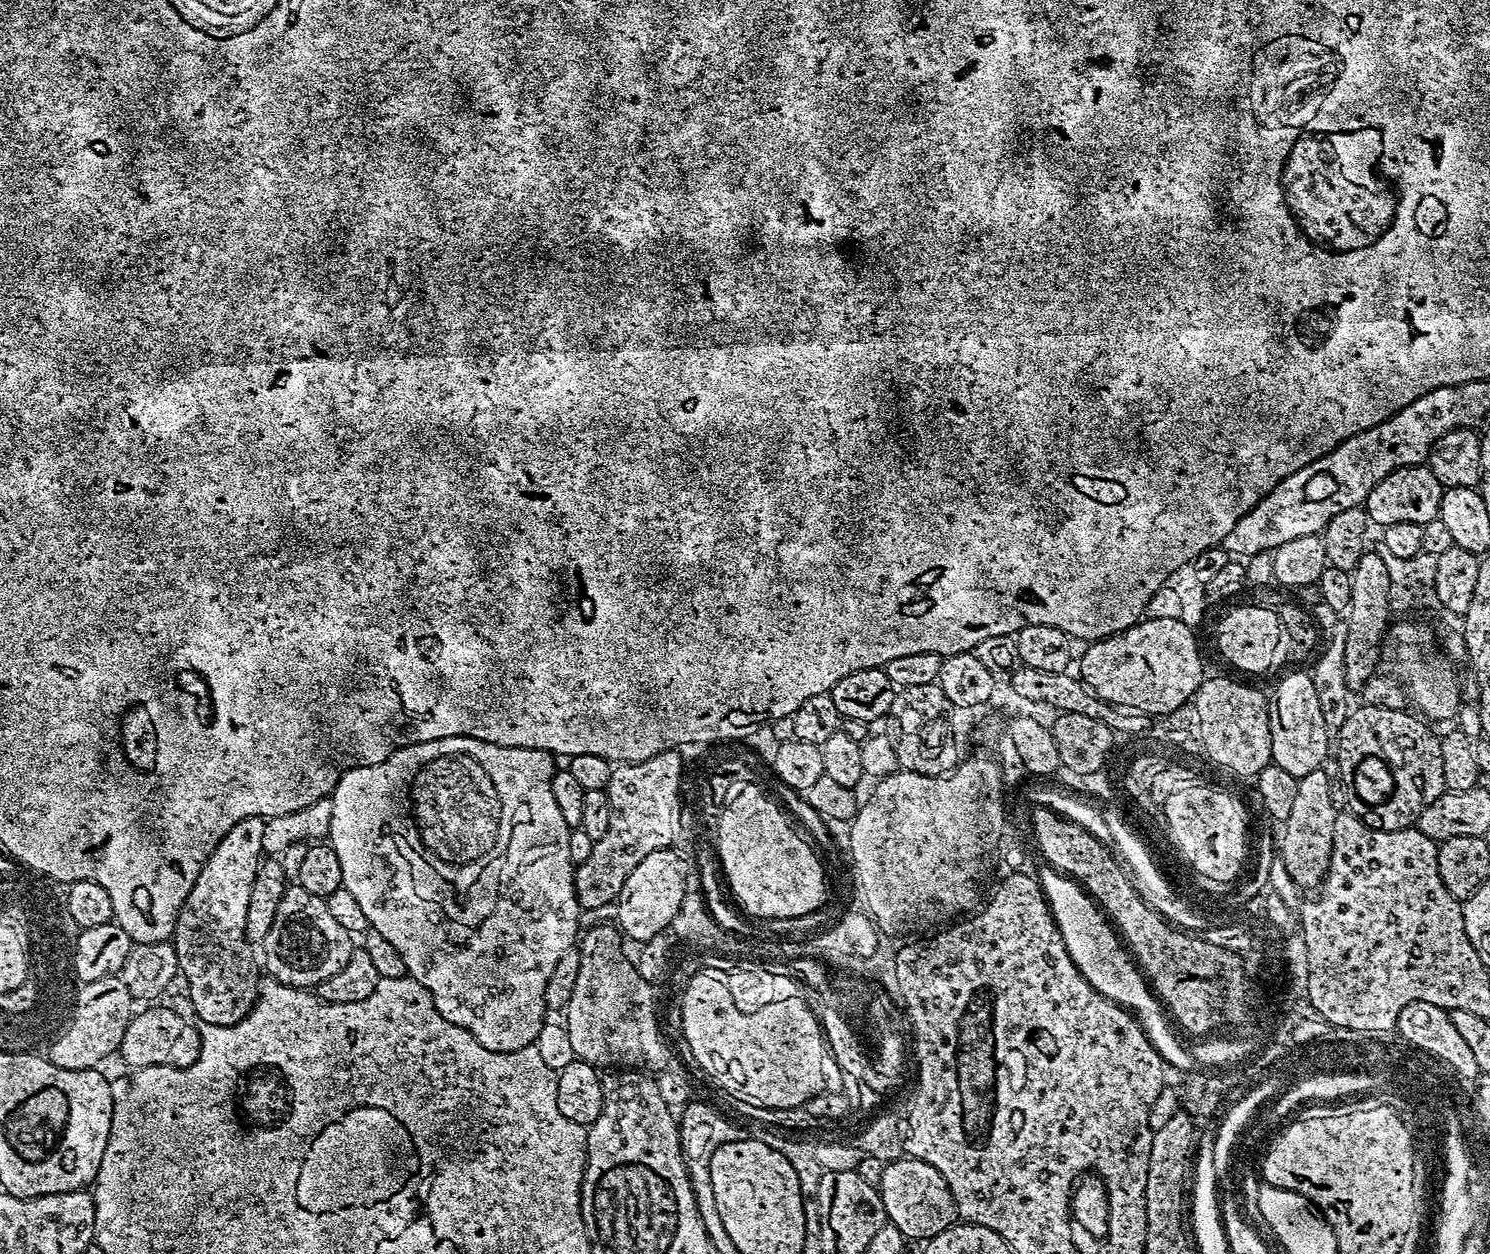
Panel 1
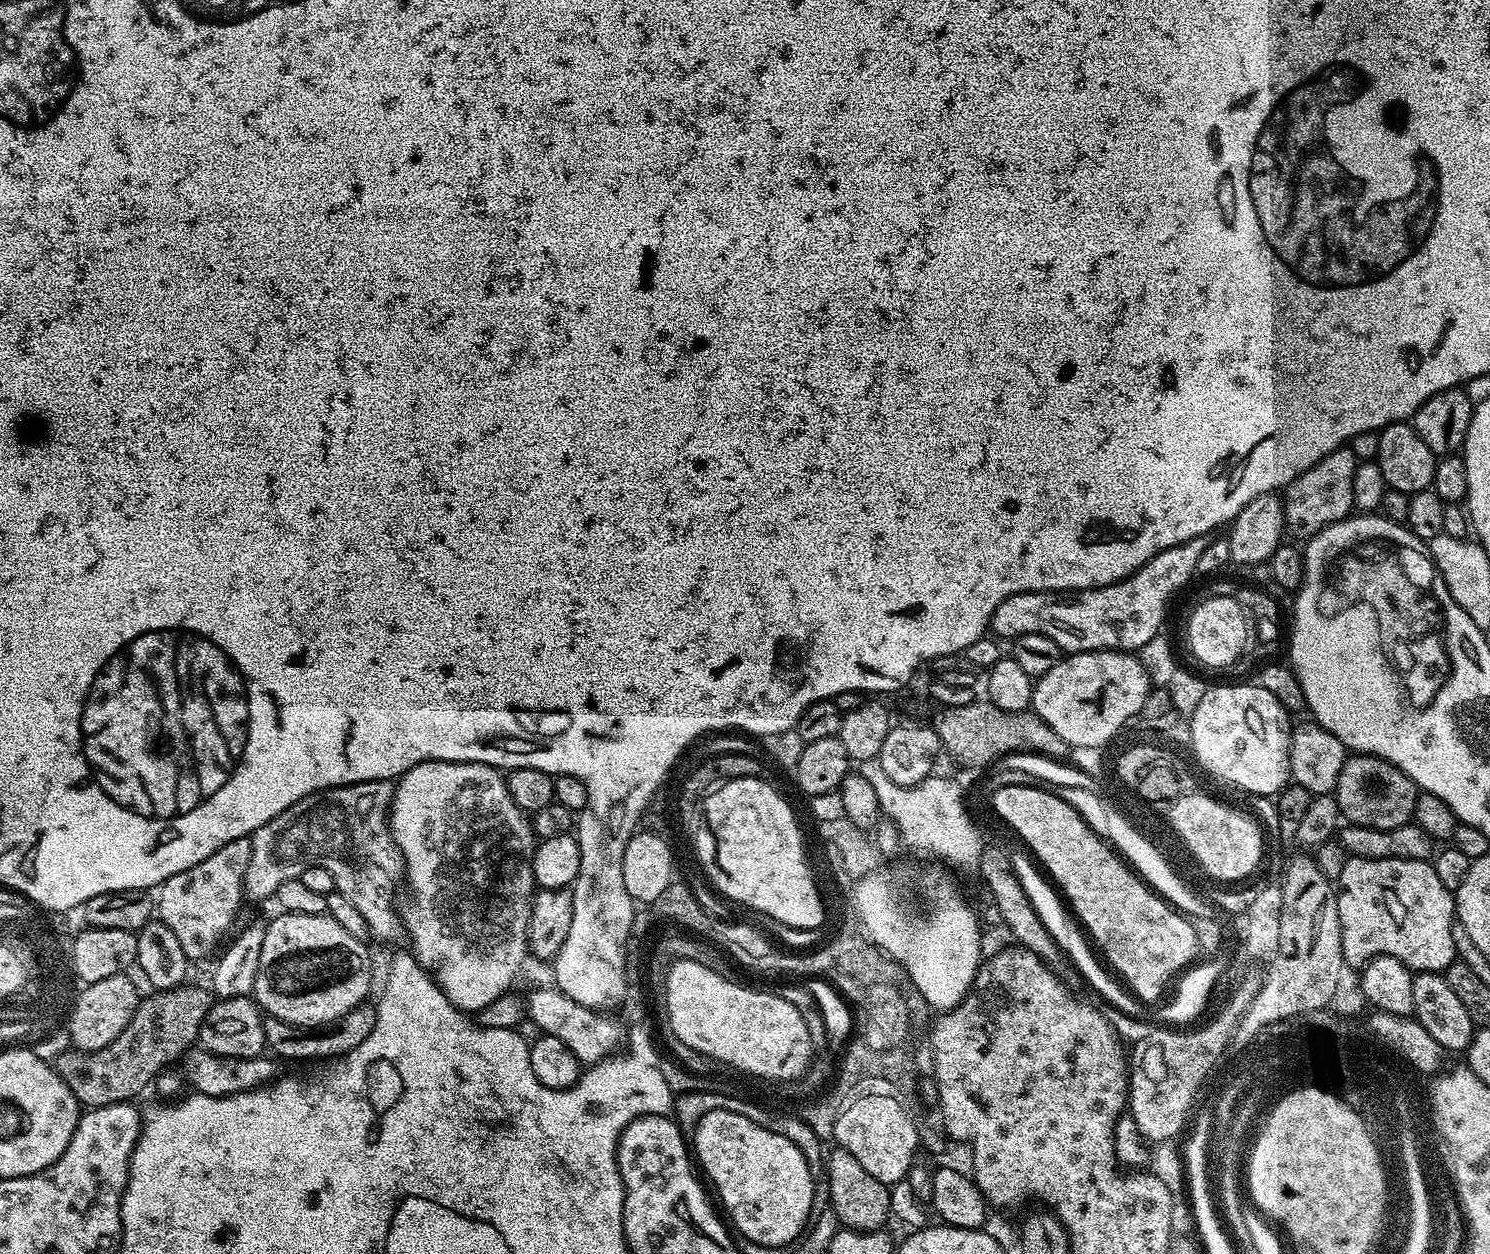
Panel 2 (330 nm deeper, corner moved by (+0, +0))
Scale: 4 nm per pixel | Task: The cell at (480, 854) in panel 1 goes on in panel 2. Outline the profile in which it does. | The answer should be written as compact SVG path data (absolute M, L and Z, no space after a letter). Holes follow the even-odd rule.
M427 760L418 766L414 766L403 776L395 781L396 793L392 799L390 823L392 837L400 852L404 856L406 869L406 884L412 887L412 896L416 899L416 905L412 908L412 917L407 917L406 932L412 935L411 951L421 964L434 970L435 979L440 989L448 995L448 1001L455 1008L465 1014L479 1013L481 1008L490 1006L494 998L505 995L508 988L516 980L520 967L524 964L524 956L528 951L528 917L530 905L534 899L534 881L532 876L532 862L530 857L534 849L534 833L529 817L518 806L514 806L514 798L510 798L510 792L506 790L506 782L501 769L492 768L488 764L458 764L455 760Z

